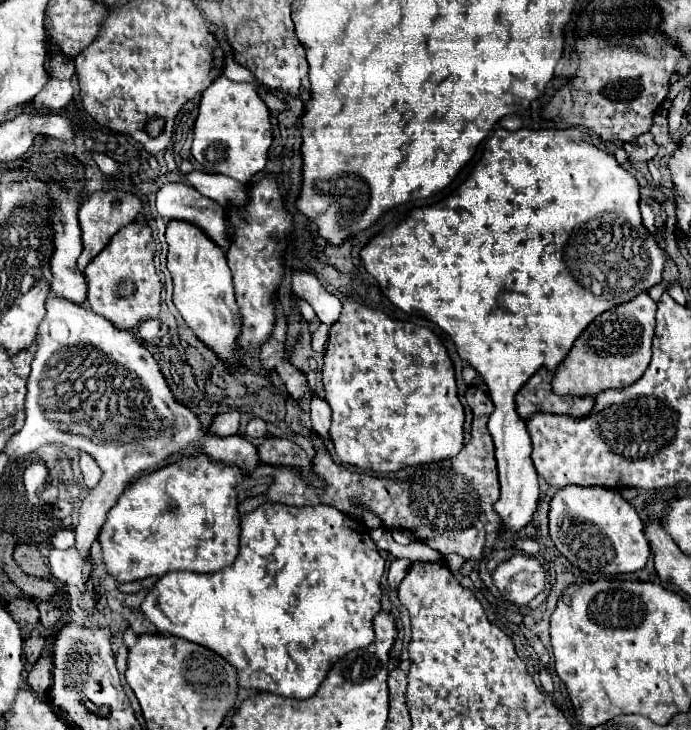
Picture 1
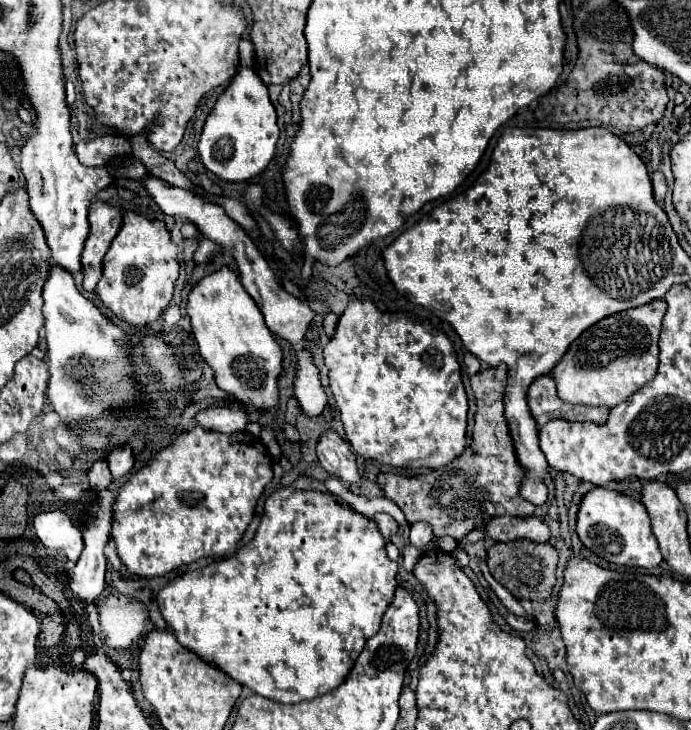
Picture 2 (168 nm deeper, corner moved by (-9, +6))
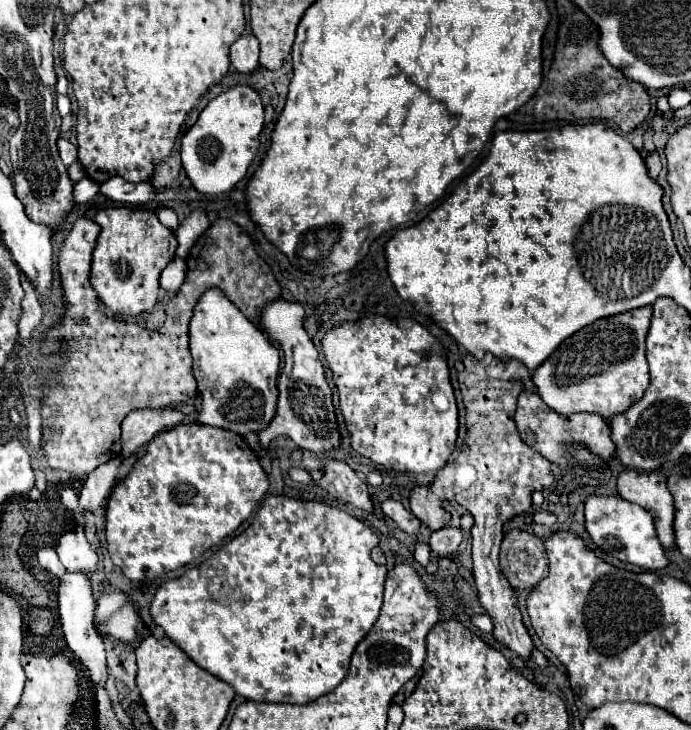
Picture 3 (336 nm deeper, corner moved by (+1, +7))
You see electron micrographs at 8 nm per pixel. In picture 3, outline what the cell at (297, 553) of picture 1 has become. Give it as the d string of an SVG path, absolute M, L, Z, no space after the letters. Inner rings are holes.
M267 495L253 517L251 525L233 537L227 545L223 545L211 559L205 563L191 567L177 579L165 581L153 601L151 601L151 617L153 621L163 627L165 635L181 647L199 667L209 671L211 675L219 677L221 681L233 685L233 689L243 695L245 699L253 701L271 701L271 703L309 703L317 697L333 691L347 675L351 655L357 647L357 643L367 635L367 631L373 627L373 623L379 617L379 609L383 605L383 583L387 577L387 569L377 565L371 559L371 551L379 545L379 537L375 531L371 531L365 523L355 519L353 515L345 513L343 509L335 505L327 505L321 501L305 501L305 499L293 499L287 495Z

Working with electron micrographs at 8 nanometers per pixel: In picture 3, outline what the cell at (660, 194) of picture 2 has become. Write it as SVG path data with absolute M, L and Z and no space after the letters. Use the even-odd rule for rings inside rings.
M653 151L653 153L649 153L649 155L645 157L645 165L647 165L647 173L649 173L649 177L655 181L657 175L659 175L659 171L661 171L661 161L659 161L657 151Z

